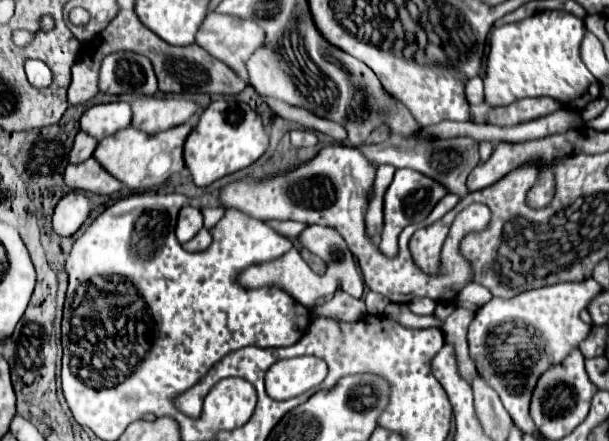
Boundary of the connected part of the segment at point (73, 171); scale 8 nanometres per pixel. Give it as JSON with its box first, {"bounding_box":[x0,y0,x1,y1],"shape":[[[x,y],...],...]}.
{"bounding_box":[64,158,122,194],"shape":[[[94,158],[80,164],[70,164],[64,172],[64,180],[74,190],[88,190],[96,194],[114,194],[122,188],[122,182],[106,172]]]}

